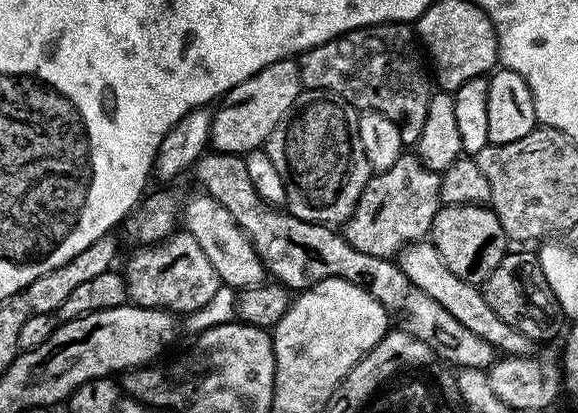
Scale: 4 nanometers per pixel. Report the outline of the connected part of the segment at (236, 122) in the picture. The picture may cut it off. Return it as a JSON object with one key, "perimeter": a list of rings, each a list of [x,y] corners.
{"perimeter":[[[295,59],[279,60],[270,66],[266,66],[258,74],[254,74],[249,80],[242,81],[234,86],[226,97],[228,104],[225,108],[215,109],[212,115],[211,147],[217,152],[235,152],[247,154],[254,149],[267,145],[270,134],[282,123],[288,113],[296,107],[302,95],[302,73],[300,65]]]}

